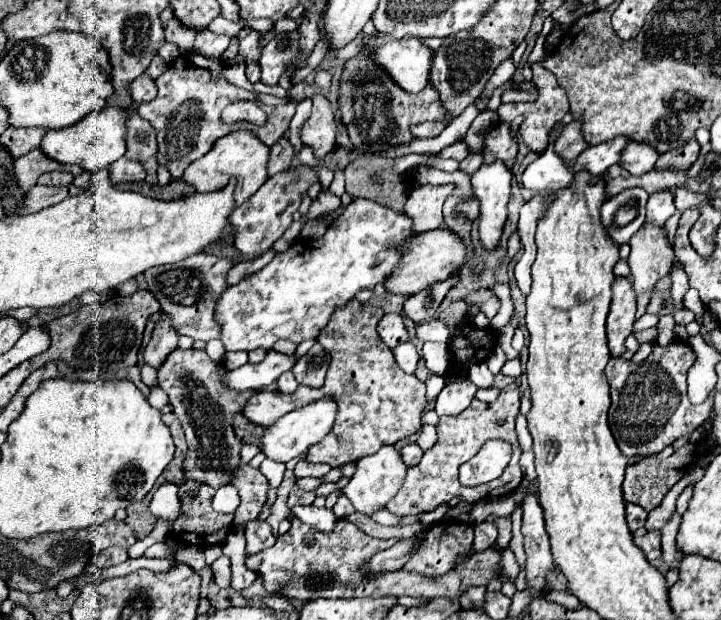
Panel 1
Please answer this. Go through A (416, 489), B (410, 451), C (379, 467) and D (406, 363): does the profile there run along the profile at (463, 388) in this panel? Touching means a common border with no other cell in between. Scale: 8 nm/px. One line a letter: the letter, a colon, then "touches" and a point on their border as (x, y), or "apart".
A: touches (459, 413)
B: apart
C: apart
D: apart

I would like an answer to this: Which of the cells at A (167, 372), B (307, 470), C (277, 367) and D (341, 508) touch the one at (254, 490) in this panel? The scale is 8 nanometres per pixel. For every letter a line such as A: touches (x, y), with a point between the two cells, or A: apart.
A: touches (235, 472)
B: apart
C: apart
D: apart

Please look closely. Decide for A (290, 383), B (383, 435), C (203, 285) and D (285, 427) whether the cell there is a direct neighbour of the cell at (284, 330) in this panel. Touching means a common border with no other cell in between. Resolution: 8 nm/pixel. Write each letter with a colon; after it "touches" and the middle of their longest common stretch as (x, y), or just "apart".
A: apart
B: touches (331, 315)
C: touches (213, 313)
D: apart

